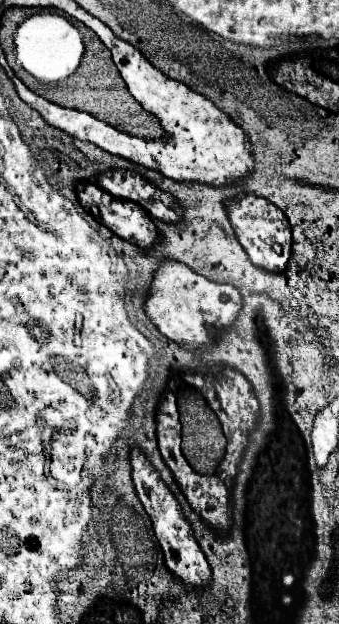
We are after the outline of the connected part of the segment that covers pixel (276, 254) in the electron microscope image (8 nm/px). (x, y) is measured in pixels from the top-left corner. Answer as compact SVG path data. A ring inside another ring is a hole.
M241 195L239 199L229 203L227 211L229 211L231 225L233 225L233 229L239 237L239 243L243 245L243 249L249 255L251 263L257 265L257 267L263 267L271 273L285 271L287 263L291 259L293 237L291 237L289 221L283 215L283 211L277 209L267 199L261 199L261 197L255 197L255 195Z

